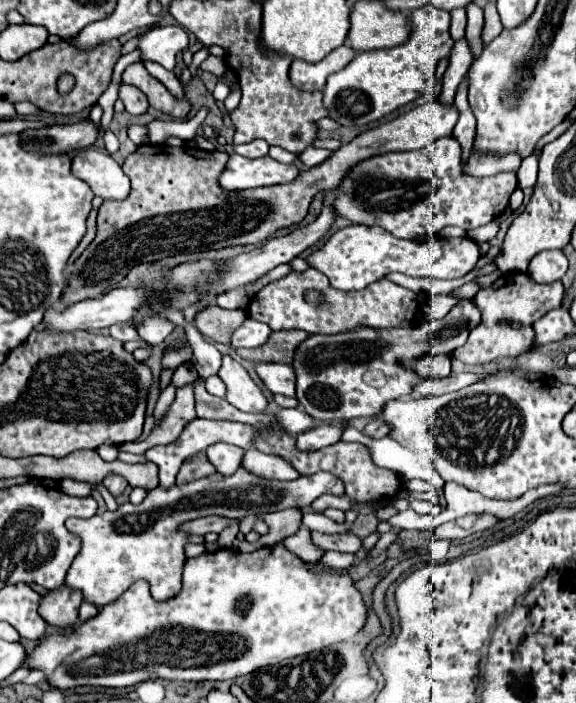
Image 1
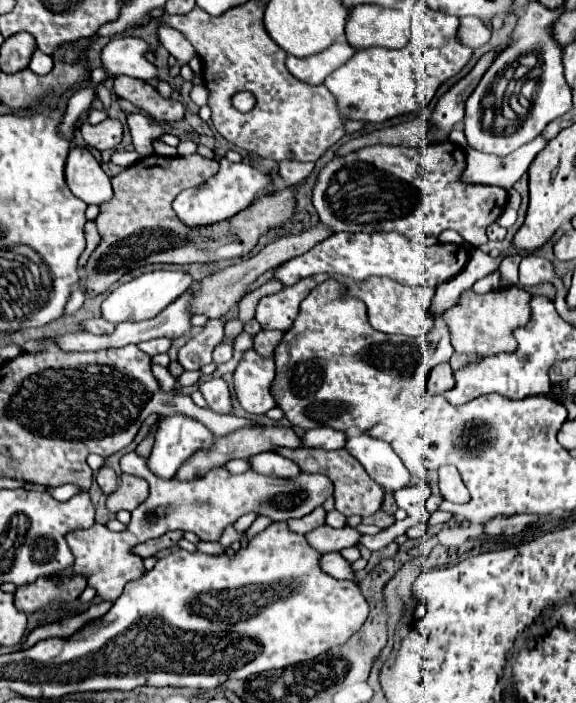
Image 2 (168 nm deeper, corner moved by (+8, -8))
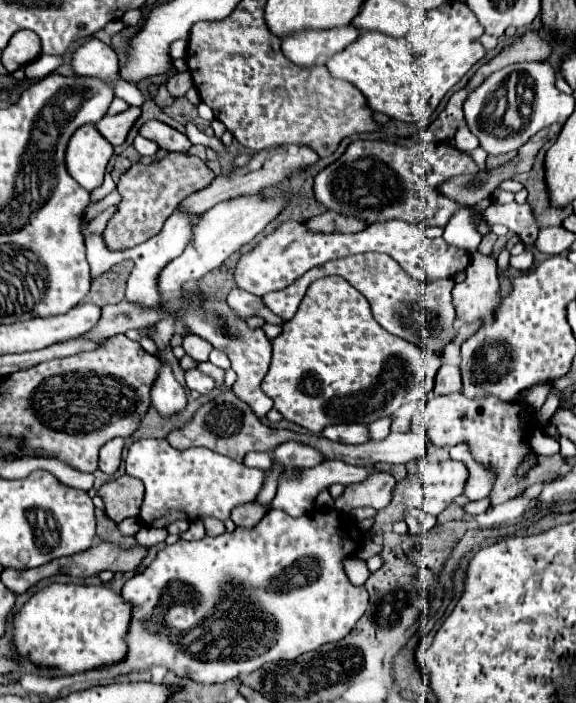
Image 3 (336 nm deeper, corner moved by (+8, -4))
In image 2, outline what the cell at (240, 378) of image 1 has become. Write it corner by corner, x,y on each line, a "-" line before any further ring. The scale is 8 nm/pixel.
214,377
198,387
202,397
206,399
208,407
216,413
228,413
230,411
230,391
222,377

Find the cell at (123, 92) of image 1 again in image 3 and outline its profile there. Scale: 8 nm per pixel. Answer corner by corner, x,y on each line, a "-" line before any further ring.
146,121
140,127
140,135
146,139
152,139
160,145
160,149
168,149
168,151
188,151
192,147
192,143
188,141
188,137
180,131
176,131
174,127
162,123
162,121

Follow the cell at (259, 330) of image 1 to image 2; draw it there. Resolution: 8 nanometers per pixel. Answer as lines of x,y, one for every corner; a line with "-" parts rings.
218,345
218,347
214,349
214,361
216,361
216,365
230,361
232,351
234,351
234,347
232,347
232,345

